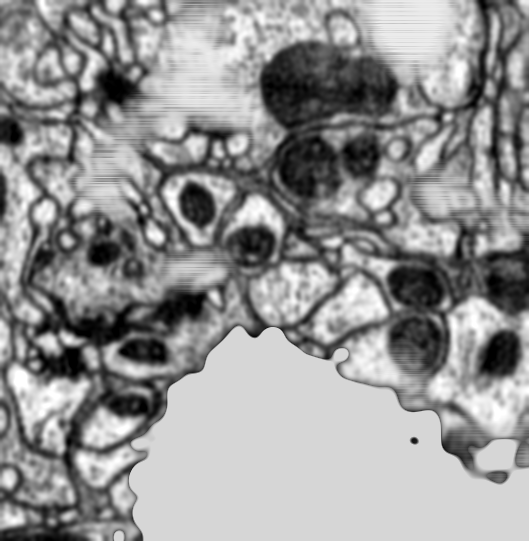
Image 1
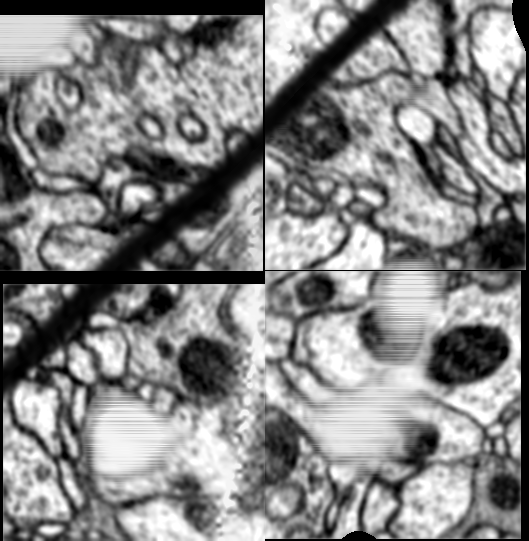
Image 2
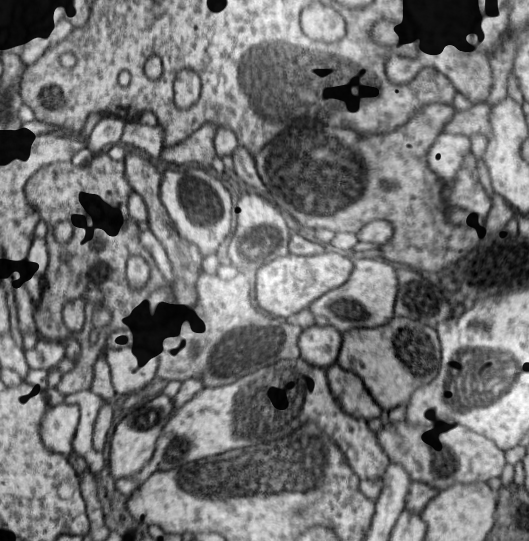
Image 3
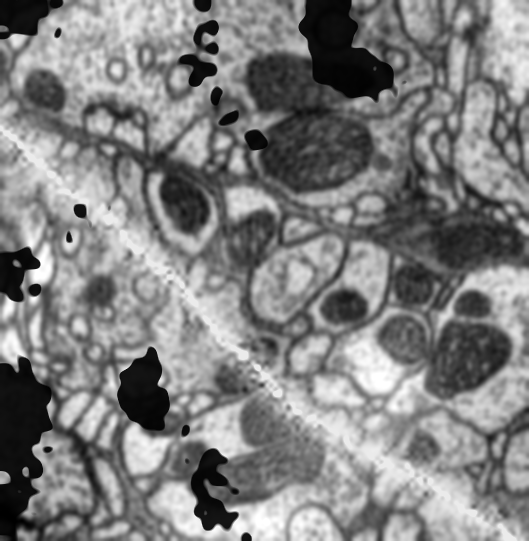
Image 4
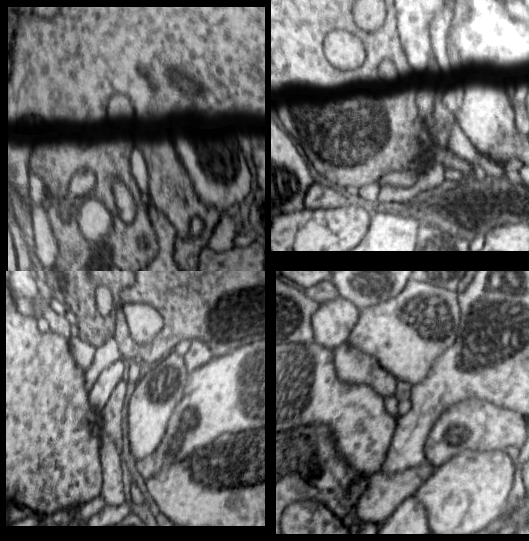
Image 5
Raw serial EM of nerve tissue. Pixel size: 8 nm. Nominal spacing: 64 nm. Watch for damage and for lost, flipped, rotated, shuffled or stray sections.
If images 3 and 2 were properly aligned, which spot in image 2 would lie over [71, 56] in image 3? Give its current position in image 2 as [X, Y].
[70, 86]

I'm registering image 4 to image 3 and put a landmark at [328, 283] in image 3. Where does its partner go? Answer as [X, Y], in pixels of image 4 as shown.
[322, 278]

